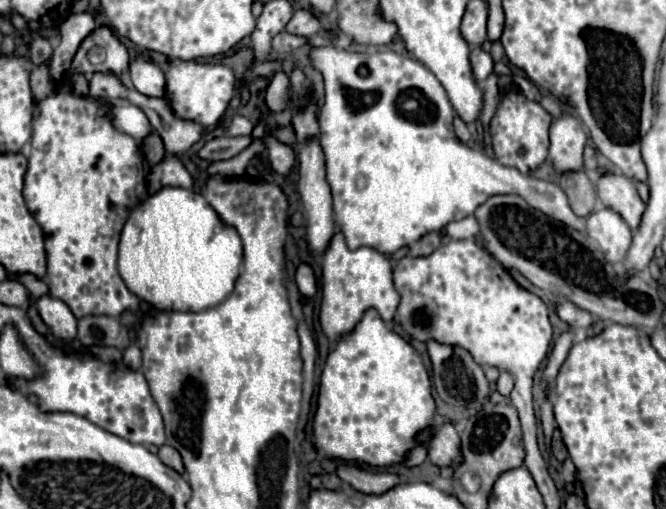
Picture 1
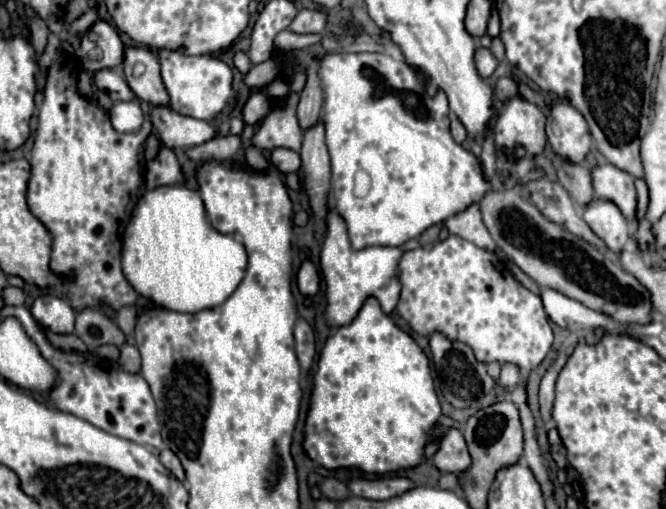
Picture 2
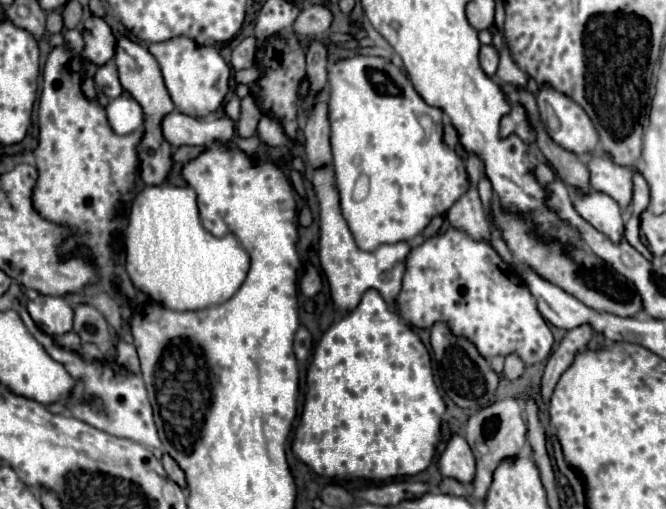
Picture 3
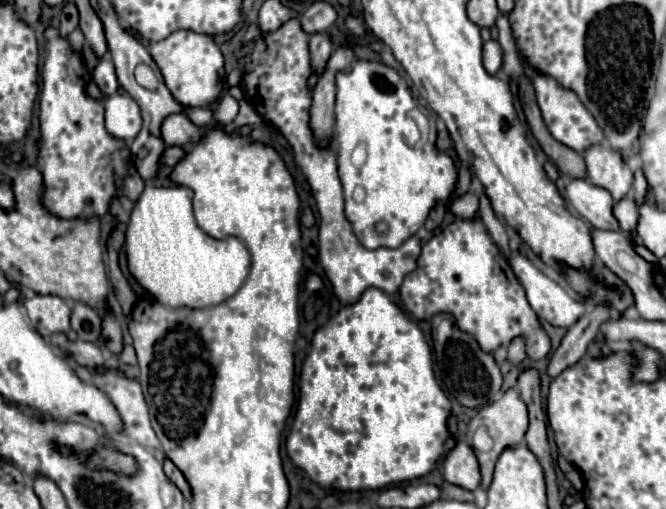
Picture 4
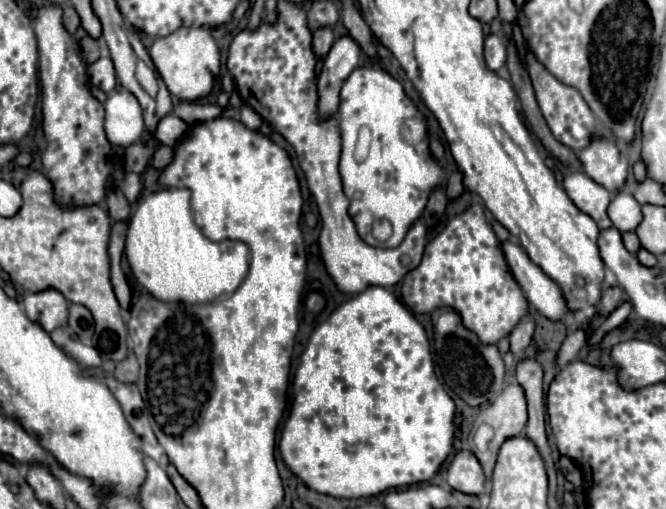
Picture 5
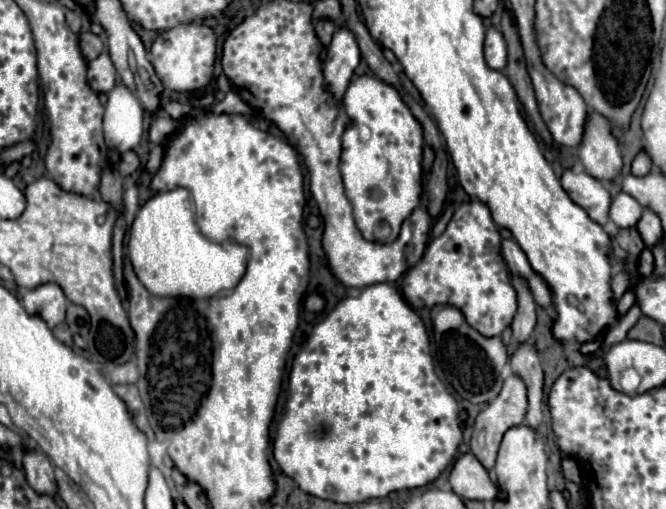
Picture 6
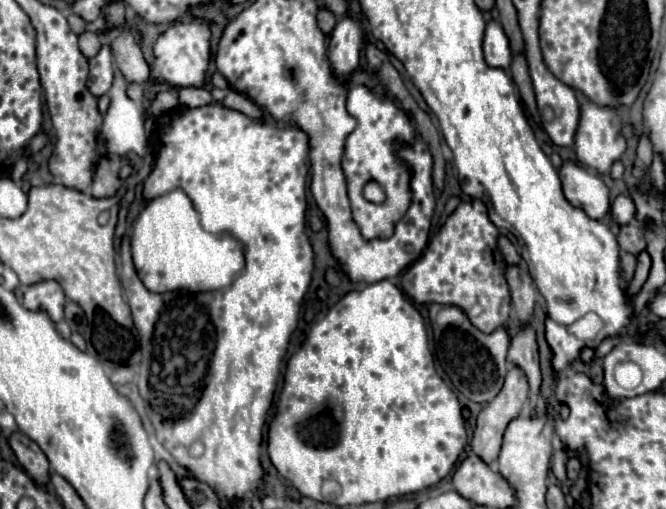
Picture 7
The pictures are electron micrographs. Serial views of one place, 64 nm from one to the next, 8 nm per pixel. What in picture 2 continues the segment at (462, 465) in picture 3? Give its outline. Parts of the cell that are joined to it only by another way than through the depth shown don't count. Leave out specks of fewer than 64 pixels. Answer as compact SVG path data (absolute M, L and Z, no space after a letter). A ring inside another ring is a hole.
M450 428L444 434L444 438L440 440L440 450L434 456L434 466L440 472L454 472L454 474L462 474L472 466L470 452L460 430Z

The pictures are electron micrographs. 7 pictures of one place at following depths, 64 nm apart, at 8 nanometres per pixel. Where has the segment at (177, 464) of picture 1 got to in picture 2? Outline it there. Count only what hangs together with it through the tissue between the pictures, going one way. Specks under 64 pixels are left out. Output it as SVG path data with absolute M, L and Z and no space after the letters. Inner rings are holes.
M162 450L160 452L160 462L172 472L172 476L176 476L178 480L184 480L184 470L182 470L182 464L180 464L180 460L176 458L176 454L172 452L172 450Z

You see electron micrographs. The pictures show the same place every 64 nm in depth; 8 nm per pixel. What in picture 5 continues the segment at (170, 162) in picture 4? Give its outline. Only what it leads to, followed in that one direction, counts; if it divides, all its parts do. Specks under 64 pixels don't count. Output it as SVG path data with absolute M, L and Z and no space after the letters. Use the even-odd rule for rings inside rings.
M160 144L160 146L156 148L152 160L150 160L150 166L152 166L154 170L162 170L162 168L172 160L172 154L174 154L174 150L172 150L170 146L162 146L162 144Z

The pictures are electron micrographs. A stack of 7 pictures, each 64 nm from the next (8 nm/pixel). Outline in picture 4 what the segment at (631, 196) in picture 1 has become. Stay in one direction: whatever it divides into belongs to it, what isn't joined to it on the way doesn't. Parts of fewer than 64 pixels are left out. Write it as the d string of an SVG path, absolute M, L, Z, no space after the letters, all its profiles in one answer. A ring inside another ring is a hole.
M596 144L584 152L584 160L588 182L606 188L614 200L626 196L632 186L632 170L614 148L602 148Z

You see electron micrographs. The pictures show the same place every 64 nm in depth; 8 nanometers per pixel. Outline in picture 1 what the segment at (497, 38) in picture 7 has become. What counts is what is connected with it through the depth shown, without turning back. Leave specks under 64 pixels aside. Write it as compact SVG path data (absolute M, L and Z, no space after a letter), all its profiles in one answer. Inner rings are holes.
M476 46L470 54L470 62L472 62L472 72L474 72L474 78L478 82L486 80L492 72L494 72L494 60L488 52L484 52L480 46Z

